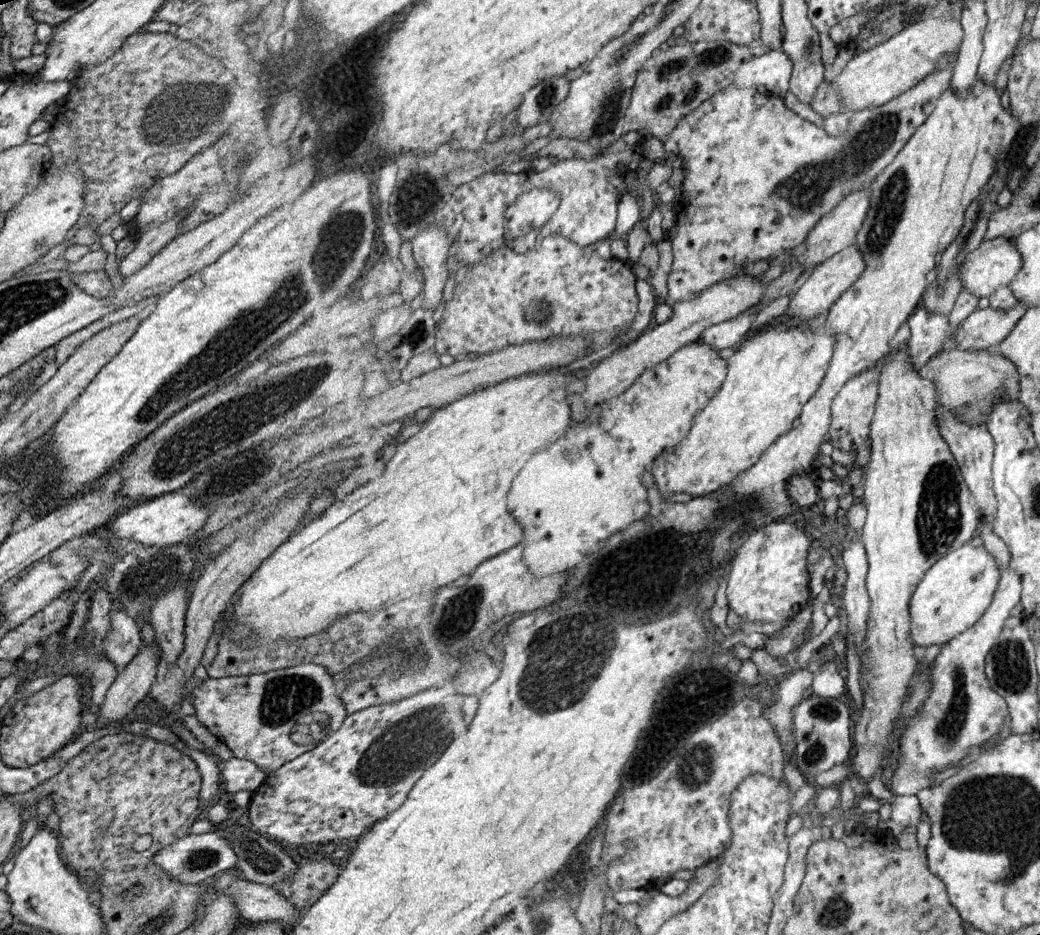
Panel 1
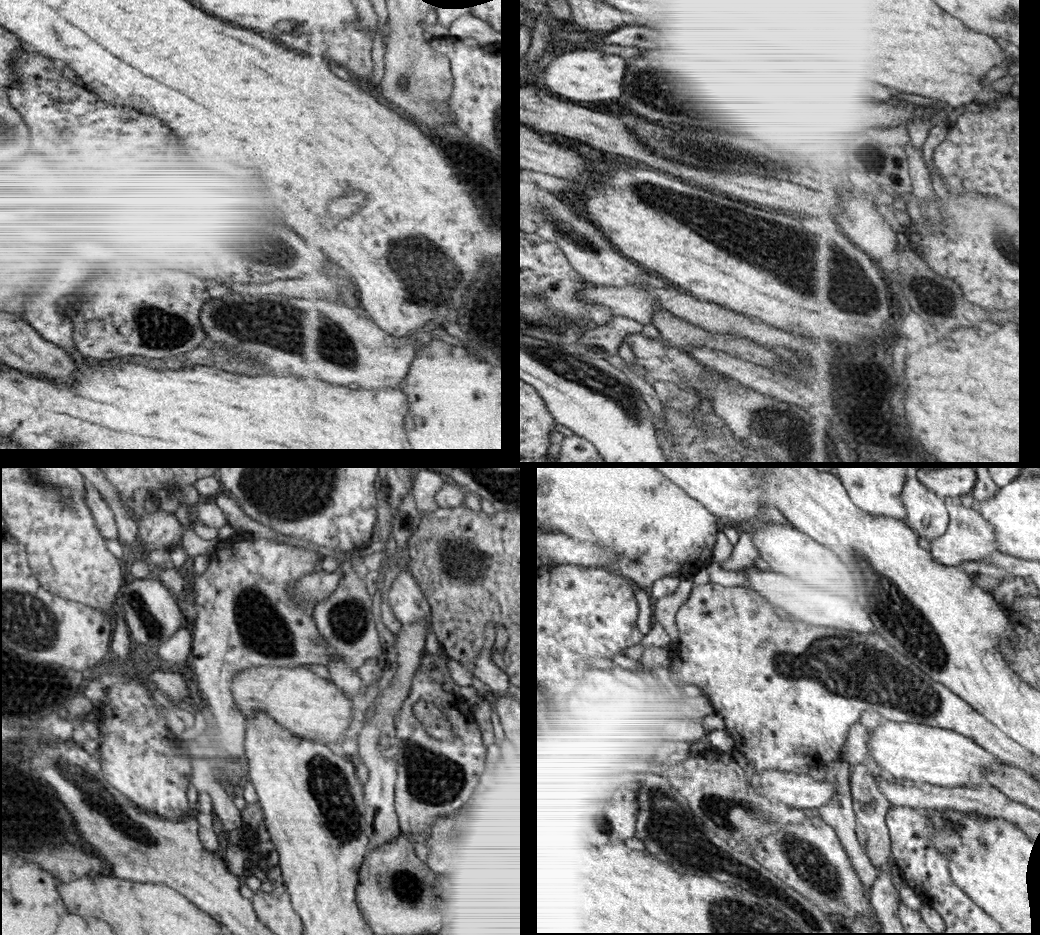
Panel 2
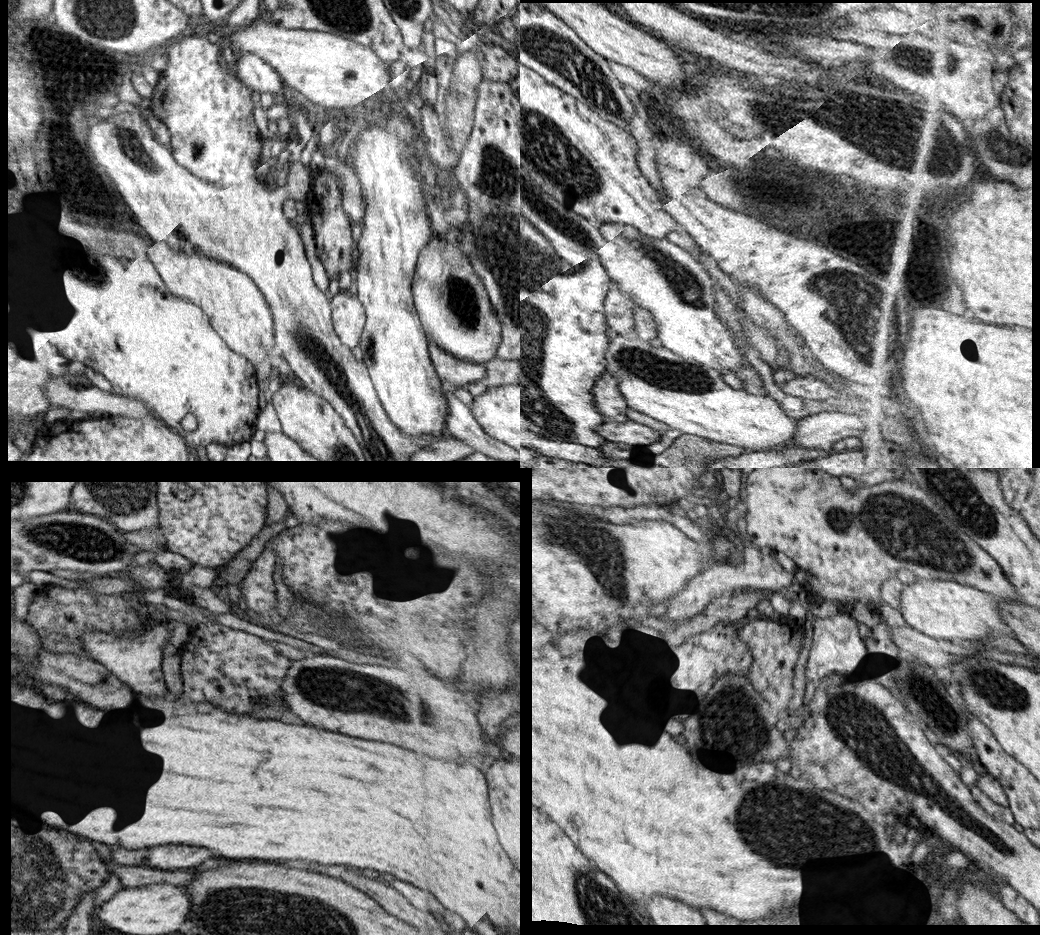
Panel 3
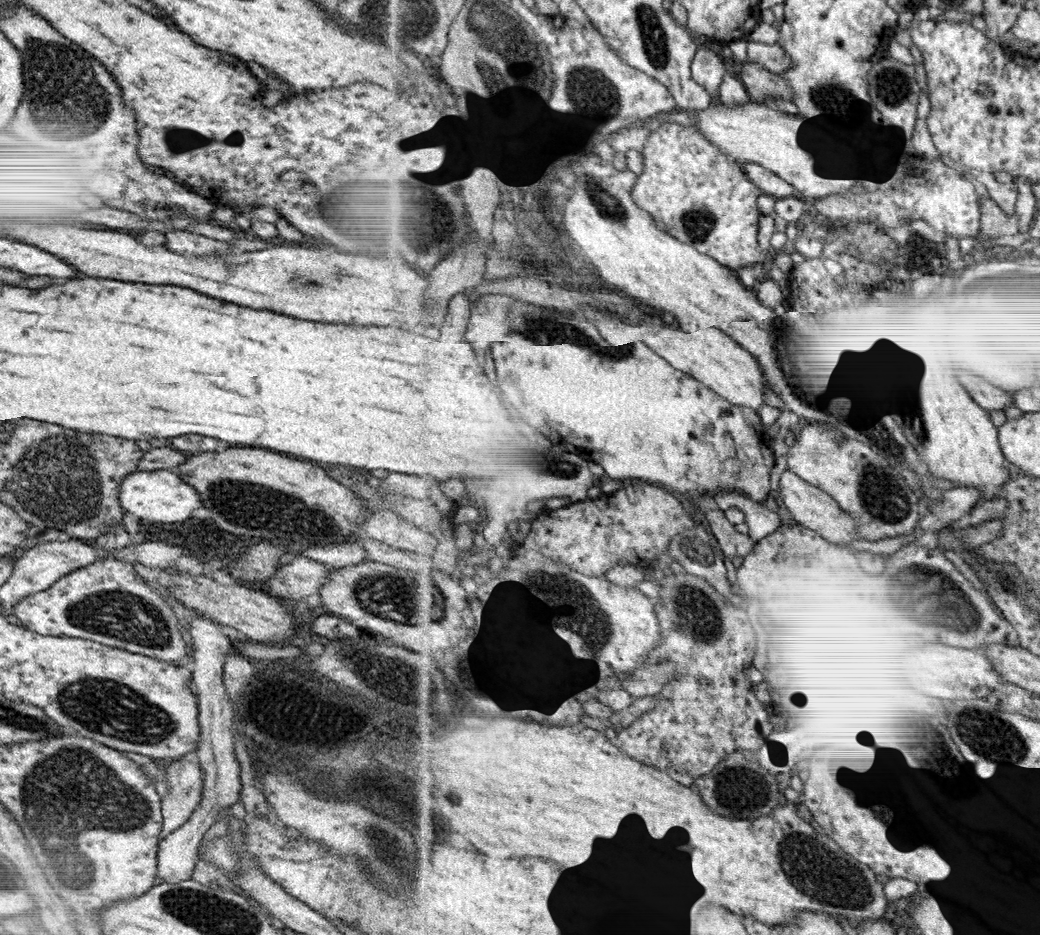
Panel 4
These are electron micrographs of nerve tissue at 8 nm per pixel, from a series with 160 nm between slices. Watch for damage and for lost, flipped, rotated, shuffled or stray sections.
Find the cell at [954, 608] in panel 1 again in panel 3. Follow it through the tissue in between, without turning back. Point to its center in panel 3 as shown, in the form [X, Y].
[334, 70]

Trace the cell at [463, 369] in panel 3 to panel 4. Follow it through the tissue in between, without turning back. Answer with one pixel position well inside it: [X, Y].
[991, 398]

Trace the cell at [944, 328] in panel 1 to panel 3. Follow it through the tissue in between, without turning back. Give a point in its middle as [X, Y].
[463, 426]

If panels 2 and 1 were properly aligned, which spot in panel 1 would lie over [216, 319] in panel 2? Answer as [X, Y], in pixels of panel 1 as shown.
[344, 684]

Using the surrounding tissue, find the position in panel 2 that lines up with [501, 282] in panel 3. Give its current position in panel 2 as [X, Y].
[437, 863]

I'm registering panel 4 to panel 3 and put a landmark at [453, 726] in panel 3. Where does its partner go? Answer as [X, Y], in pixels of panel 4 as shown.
[430, 306]

